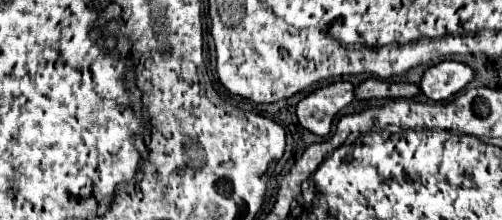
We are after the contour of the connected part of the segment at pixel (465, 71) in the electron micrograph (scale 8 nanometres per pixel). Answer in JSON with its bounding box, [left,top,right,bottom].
[420,61,474,101]

